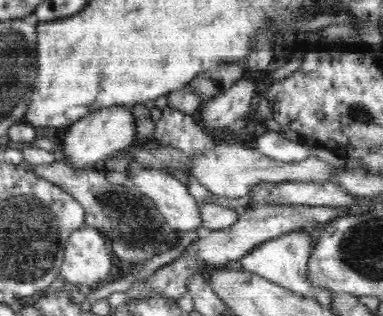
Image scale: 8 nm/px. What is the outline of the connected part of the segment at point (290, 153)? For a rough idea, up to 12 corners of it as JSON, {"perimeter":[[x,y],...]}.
{"perimeter":[[260,128],[256,147],[281,162],[309,158],[309,147],[279,131]]}

